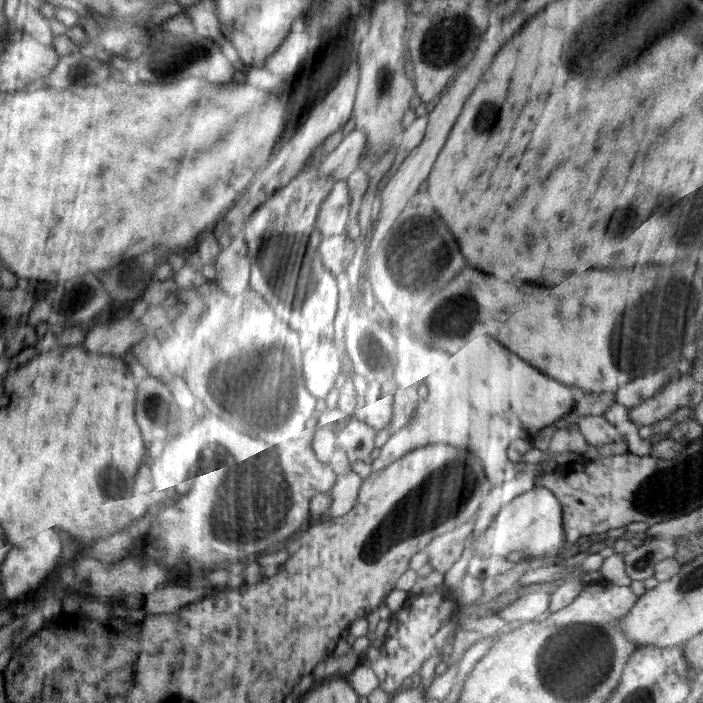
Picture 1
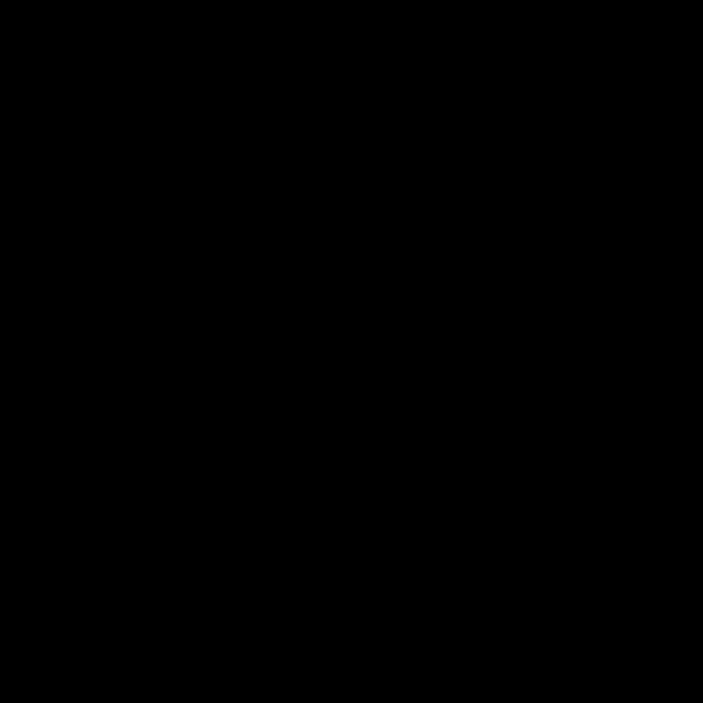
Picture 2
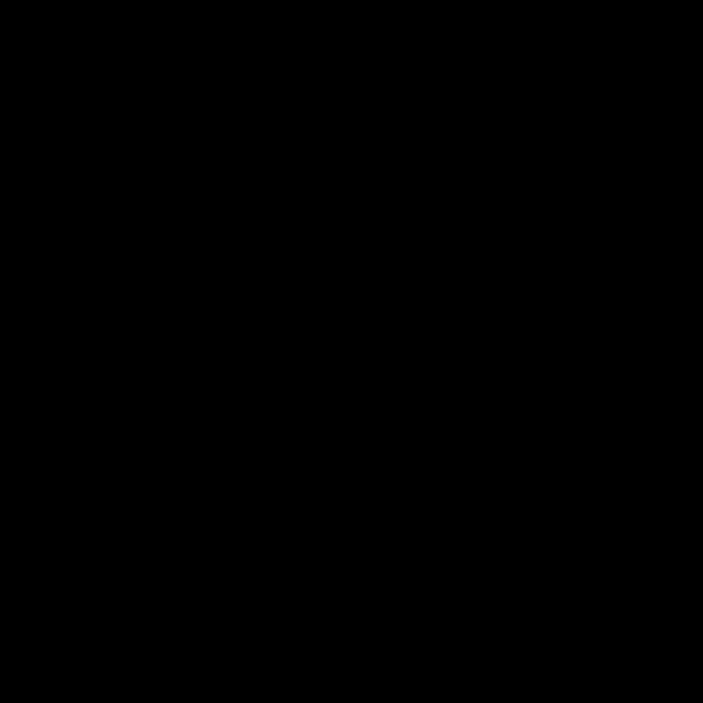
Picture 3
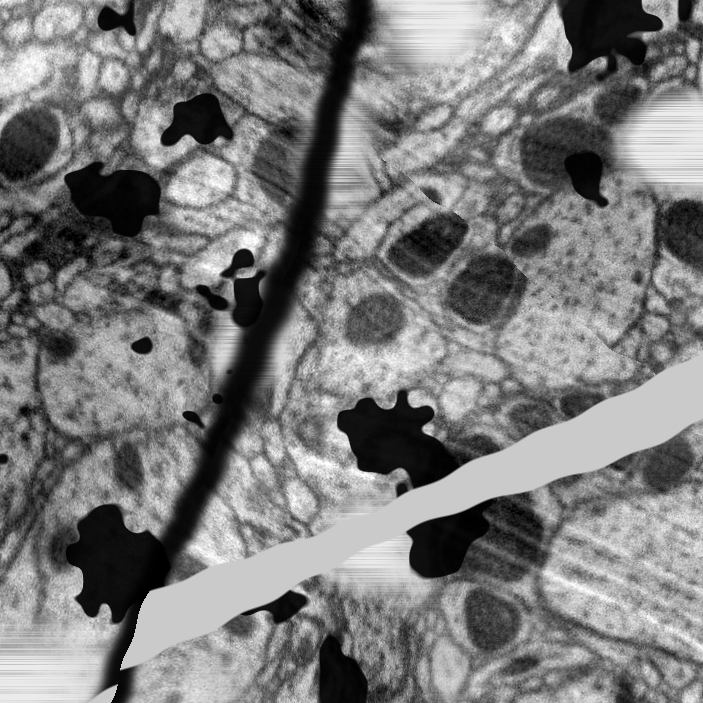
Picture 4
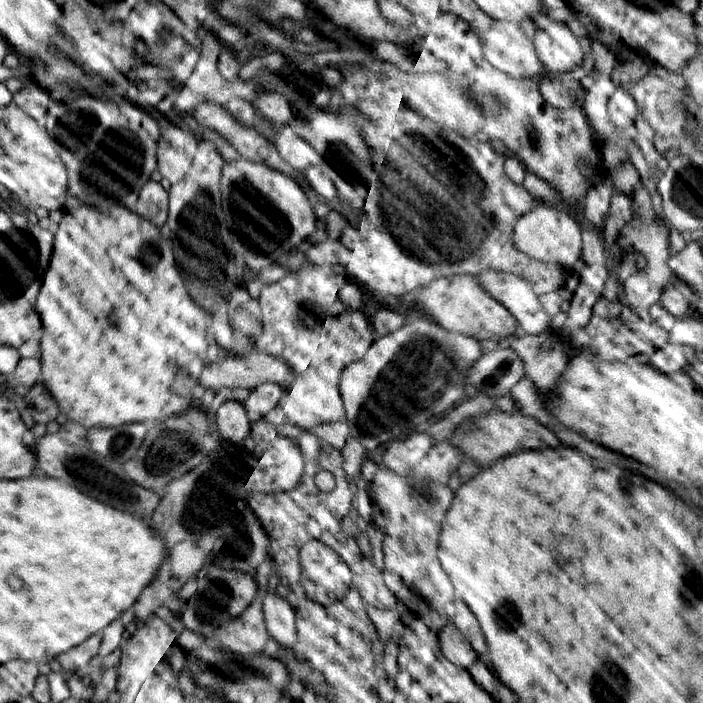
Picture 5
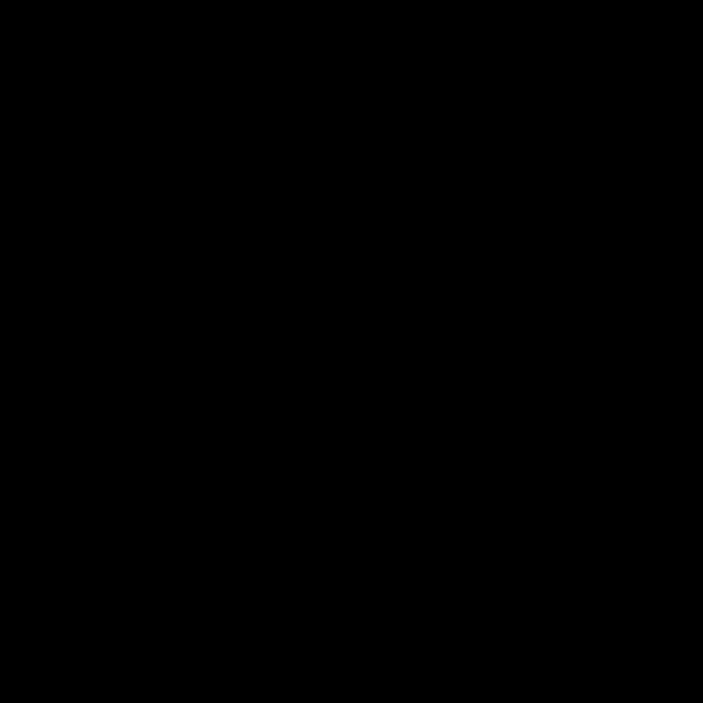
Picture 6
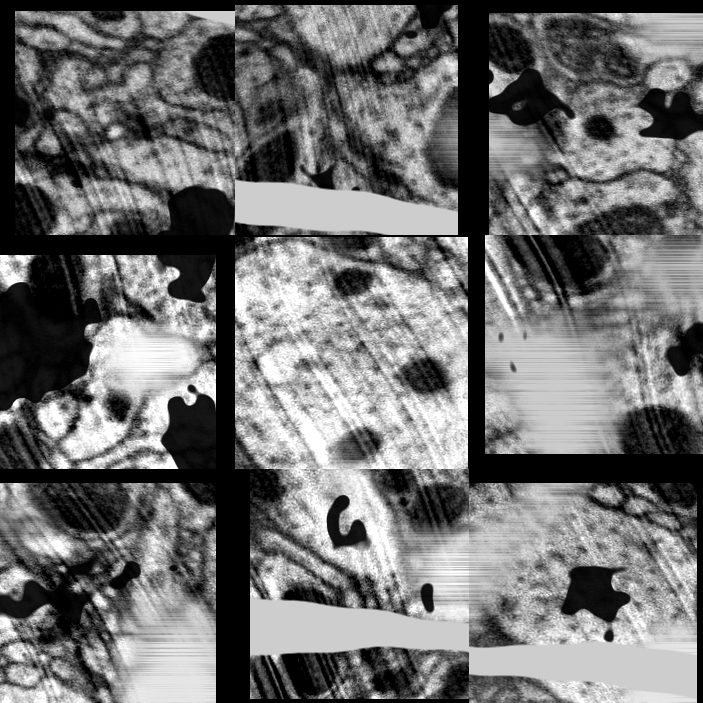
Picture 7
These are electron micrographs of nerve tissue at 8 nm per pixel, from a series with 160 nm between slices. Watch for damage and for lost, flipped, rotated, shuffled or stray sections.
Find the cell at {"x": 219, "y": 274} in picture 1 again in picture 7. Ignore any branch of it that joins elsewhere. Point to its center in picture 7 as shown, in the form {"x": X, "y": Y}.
{"x": 666, "y": 74}

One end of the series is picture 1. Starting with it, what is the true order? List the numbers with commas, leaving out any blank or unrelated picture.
1, 4, 5, 7

